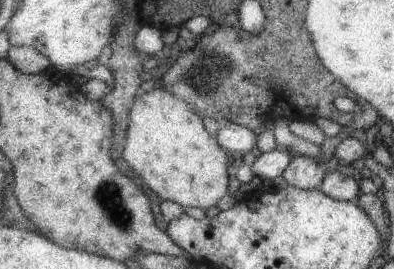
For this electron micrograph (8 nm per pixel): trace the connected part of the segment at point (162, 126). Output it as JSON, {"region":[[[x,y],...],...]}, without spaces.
{"region":[[[156,85],[150,91],[135,96],[128,115],[128,127],[121,156],[131,170],[143,179],[147,188],[155,192],[161,200],[170,200],[182,207],[196,206],[205,210],[214,206],[225,193],[233,190],[234,184],[229,174],[229,156],[205,131],[201,117],[196,115],[184,100]]]}

